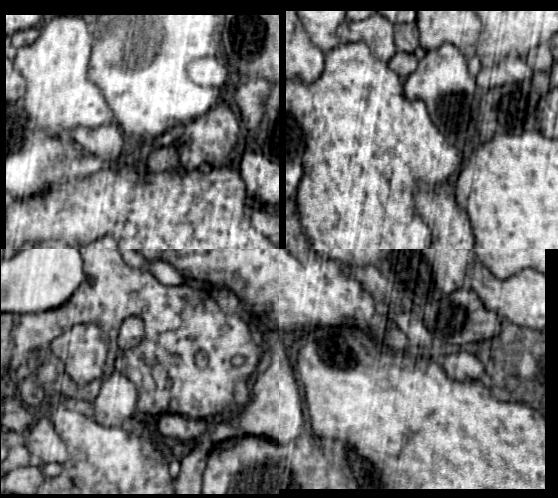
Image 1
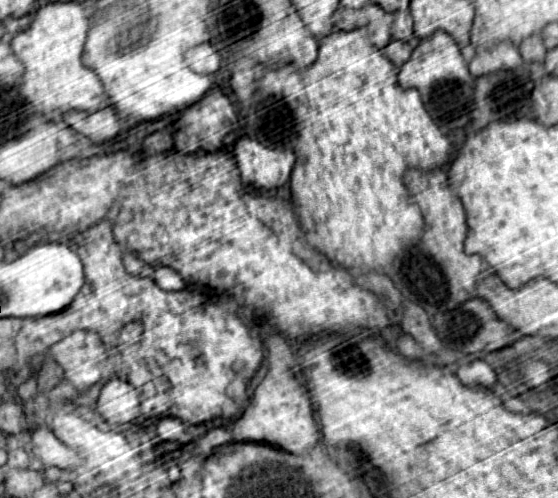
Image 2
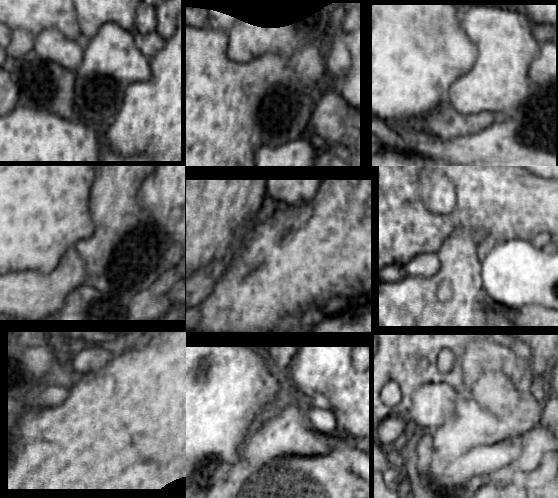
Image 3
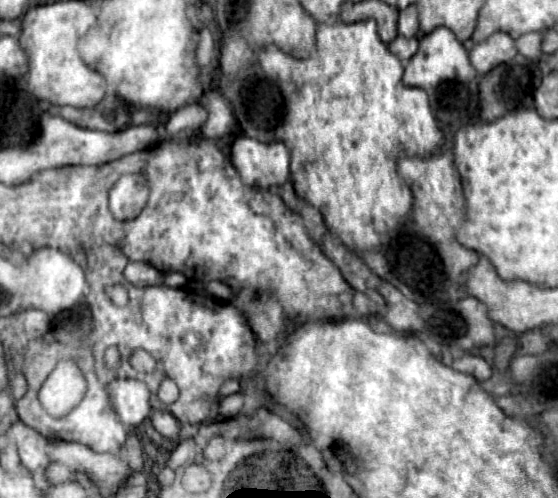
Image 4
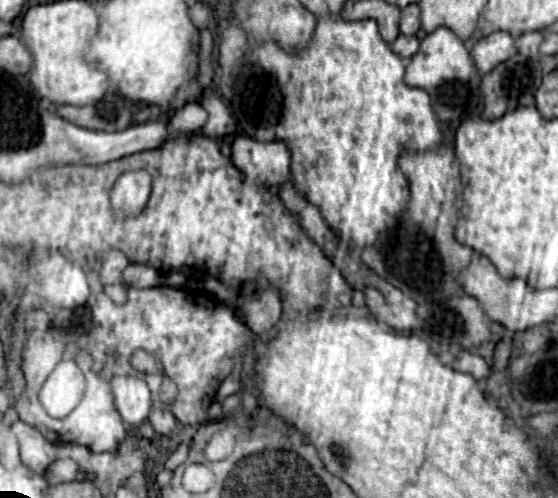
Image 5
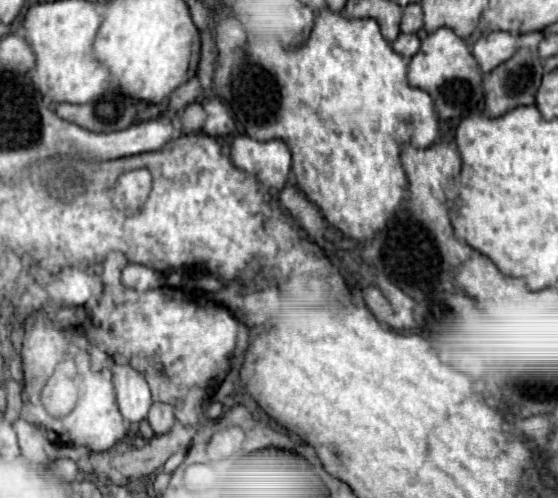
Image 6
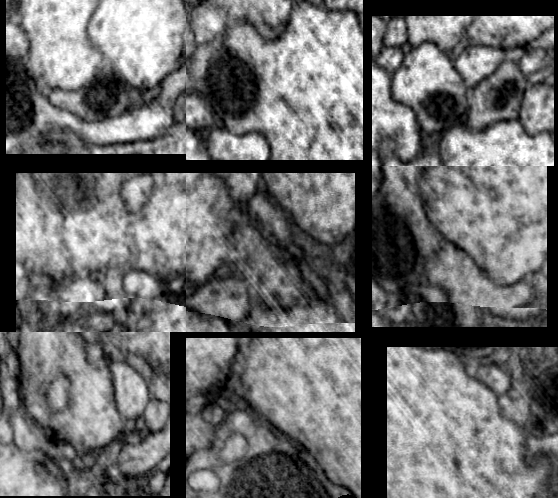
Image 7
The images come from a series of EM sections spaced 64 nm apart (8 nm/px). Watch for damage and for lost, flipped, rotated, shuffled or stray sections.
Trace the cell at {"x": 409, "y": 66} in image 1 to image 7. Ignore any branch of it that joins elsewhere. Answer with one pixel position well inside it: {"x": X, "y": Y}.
{"x": 391, "y": 58}

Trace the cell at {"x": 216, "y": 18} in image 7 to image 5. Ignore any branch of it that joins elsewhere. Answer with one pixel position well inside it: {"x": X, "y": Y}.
{"x": 236, "y": 45}

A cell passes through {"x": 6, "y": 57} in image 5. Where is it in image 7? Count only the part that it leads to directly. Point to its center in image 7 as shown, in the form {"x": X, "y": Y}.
{"x": 13, "y": 40}

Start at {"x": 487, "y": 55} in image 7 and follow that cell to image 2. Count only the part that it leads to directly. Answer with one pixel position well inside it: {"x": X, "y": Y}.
{"x": 501, "y": 56}

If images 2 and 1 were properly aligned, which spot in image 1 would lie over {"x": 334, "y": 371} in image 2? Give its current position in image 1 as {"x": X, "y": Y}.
{"x": 321, "y": 361}

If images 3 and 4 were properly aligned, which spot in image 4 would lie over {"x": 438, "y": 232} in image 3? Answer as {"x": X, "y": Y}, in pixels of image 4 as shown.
{"x": 126, "y": 239}

